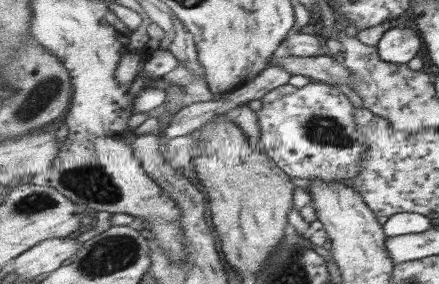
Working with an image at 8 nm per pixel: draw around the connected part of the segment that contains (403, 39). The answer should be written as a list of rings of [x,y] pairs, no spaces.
[[[388,29],[376,45],[380,57],[390,63],[410,63],[422,49],[422,39],[414,29]]]

